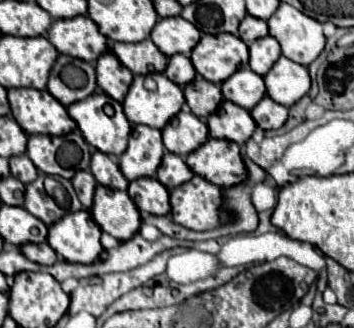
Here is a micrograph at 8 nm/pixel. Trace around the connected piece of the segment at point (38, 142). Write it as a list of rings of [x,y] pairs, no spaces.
[[[34,134],[28,138],[28,158],[36,164],[36,168],[50,176],[62,176],[72,178],[74,170],[66,170],[56,162],[56,146],[52,144],[50,136]]]

